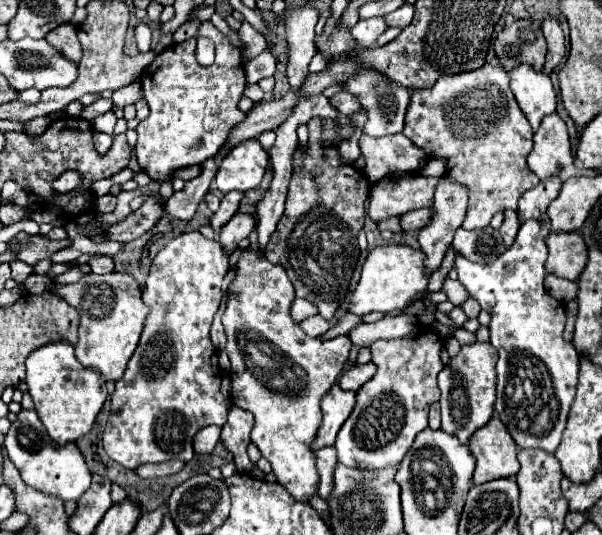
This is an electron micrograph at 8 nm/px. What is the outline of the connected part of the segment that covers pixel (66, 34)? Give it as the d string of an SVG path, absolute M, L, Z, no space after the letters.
M72 22L68 24L62 24L58 28L54 28L46 40L64 56L68 58L70 62L80 62L82 58L82 48L80 48L80 42L76 38L76 26Z

